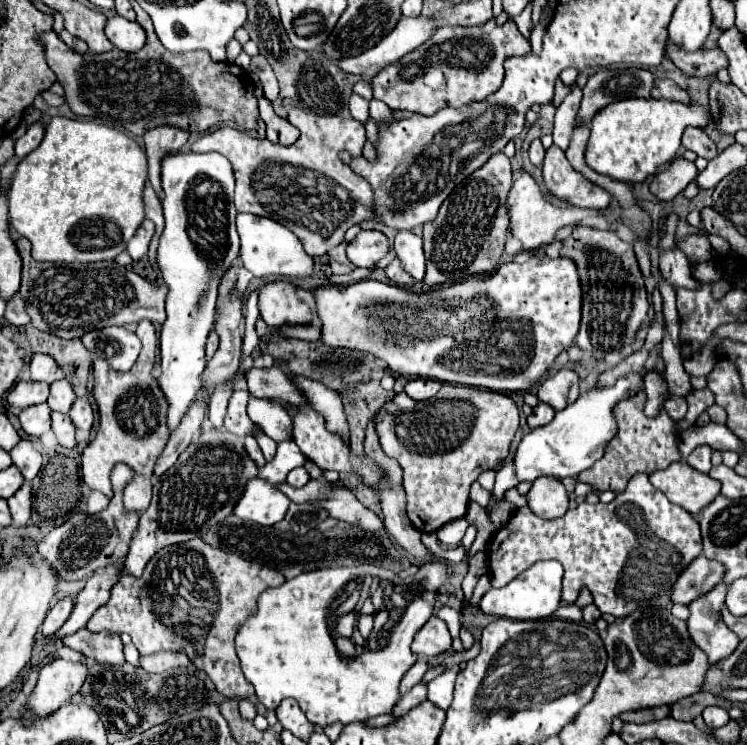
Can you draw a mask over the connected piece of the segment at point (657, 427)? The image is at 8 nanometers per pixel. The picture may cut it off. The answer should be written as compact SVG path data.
M640 388L634 396L620 400L614 406L614 416L618 422L618 432L614 440L606 446L604 456L586 472L580 472L576 482L588 482L594 490L612 490L614 494L624 492L628 478L632 478L636 472L654 472L660 468L670 466L672 462L682 460L678 452L678 434L676 434L676 422L668 416L664 408L660 408L660 414L654 418L648 418L644 414L644 404L646 404L646 392Z

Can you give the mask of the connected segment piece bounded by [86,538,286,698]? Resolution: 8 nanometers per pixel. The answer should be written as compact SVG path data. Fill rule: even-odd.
M194 538L162 548L140 578L122 576L110 590L110 600L94 612L86 628L90 632L130 634L140 656L162 650L184 652L210 676L222 696L250 698L254 688L240 670L234 638L238 628L254 616L260 592L284 582L278 570L222 552L202 538Z

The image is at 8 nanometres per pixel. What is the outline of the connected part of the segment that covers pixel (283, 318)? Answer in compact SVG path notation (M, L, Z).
M274 280L260 288L260 316L268 326L284 324L310 324L312 314L306 302L298 298L298 288L292 282Z

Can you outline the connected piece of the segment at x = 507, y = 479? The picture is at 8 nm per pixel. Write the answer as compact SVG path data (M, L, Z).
M510 462L510 464L504 464L502 470L498 470L498 474L496 474L496 484L494 484L494 490L492 490L492 494L494 494L496 500L502 500L502 494L504 494L508 488L514 488L514 486L518 484L518 480L516 480L516 476L514 476L512 470L514 470L512 462Z

